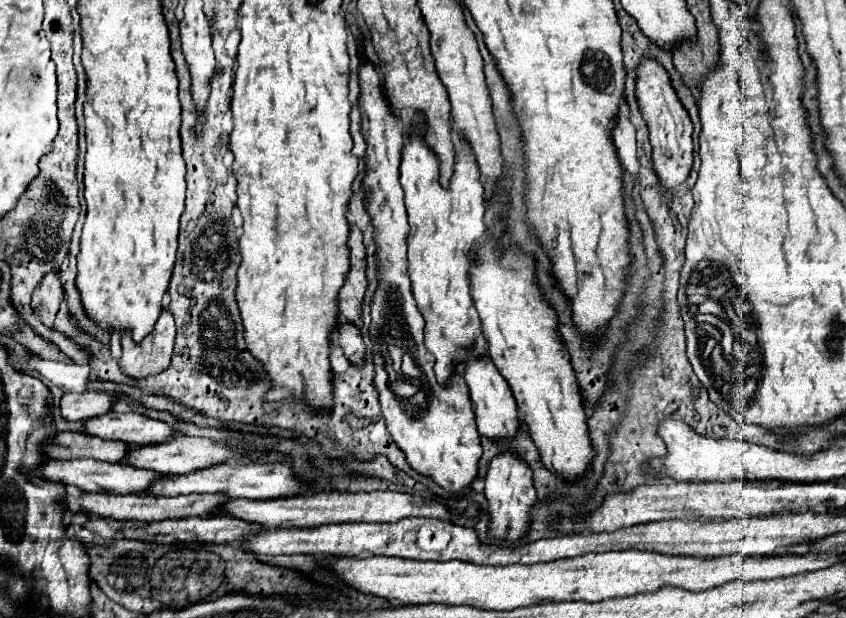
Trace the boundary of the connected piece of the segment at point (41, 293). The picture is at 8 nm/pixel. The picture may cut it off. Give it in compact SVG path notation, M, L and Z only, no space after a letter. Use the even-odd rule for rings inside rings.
M52 271L42 279L40 287L34 291L32 297L32 305L36 307L44 325L50 327L54 323L54 317L62 301L64 301L64 289L60 283L60 271Z

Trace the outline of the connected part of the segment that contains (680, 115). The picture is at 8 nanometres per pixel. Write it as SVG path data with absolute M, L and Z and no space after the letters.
M644 55L640 65L636 67L636 99L640 113L650 129L650 143L652 143L652 163L654 171L660 179L664 189L674 189L686 181L692 169L692 121L680 103L668 71L660 65L658 59Z

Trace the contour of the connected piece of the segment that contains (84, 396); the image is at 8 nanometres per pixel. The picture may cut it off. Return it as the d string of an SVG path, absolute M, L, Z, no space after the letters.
M100 391L88 393L66 393L60 401L62 417L68 421L86 421L92 417L106 415L116 405L116 397Z

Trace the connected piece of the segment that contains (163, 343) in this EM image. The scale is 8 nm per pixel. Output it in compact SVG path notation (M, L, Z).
M168 309L160 313L156 327L140 343L132 343L130 335L122 335L122 357L120 357L122 371L136 379L160 373L170 363L174 337L176 325Z

